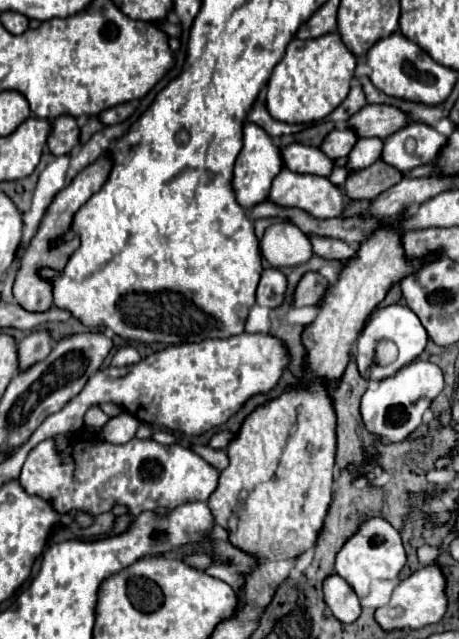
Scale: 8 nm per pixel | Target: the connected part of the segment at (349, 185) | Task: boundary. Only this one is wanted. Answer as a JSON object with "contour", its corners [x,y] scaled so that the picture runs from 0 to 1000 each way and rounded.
{"contour":[[[830,249],[817,252],[808,261],[786,264],[756,277],[752,283],[752,308],[765,315],[808,315],[826,302],[843,299],[861,286],[869,286],[878,274],[861,268],[852,258],[834,255]]]}

